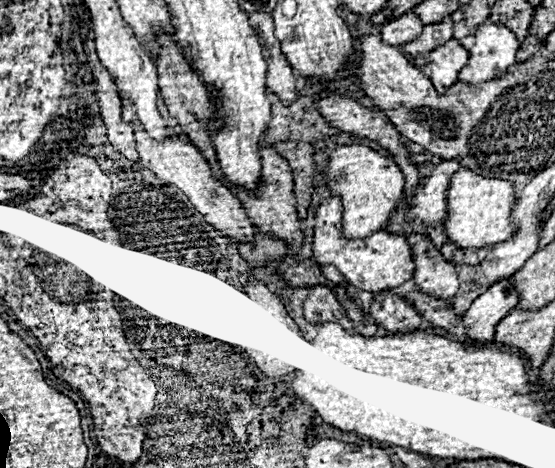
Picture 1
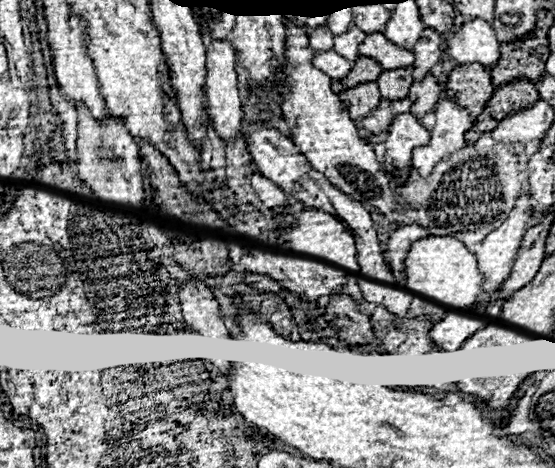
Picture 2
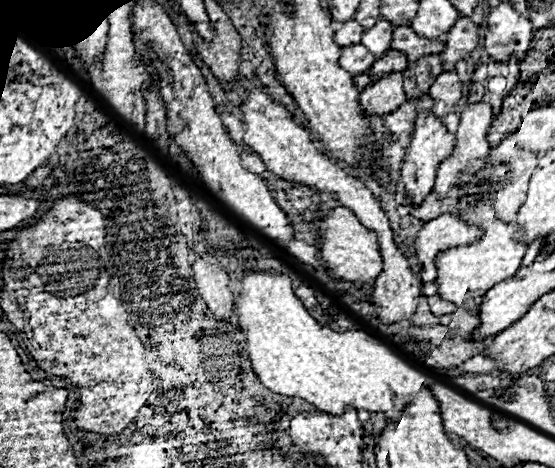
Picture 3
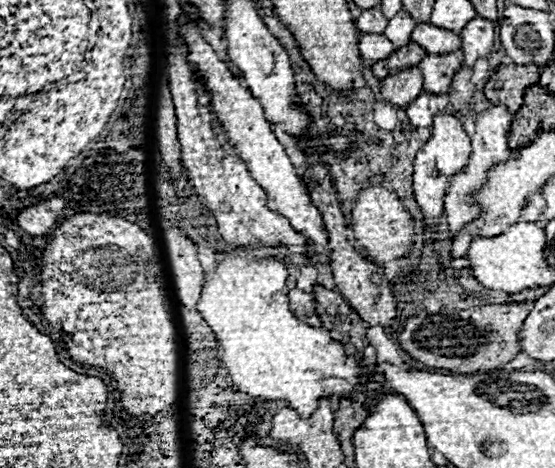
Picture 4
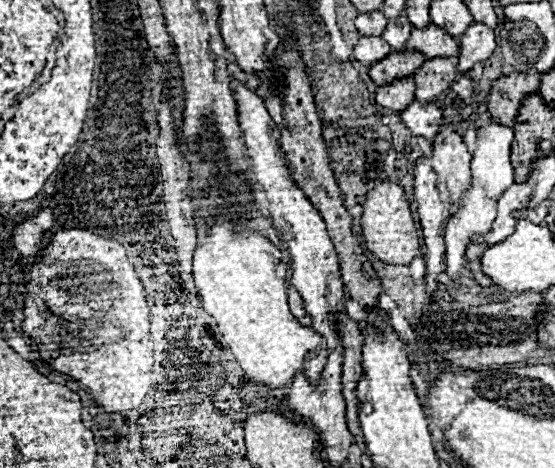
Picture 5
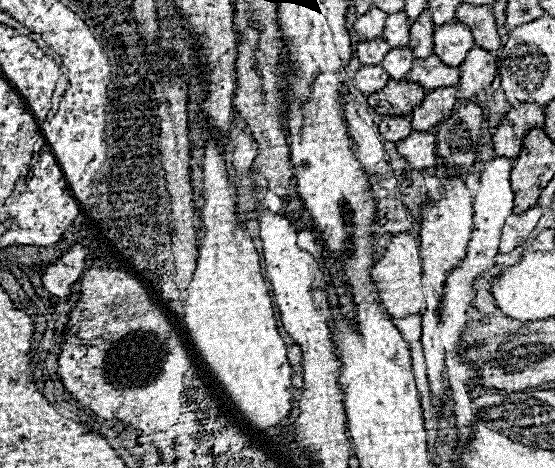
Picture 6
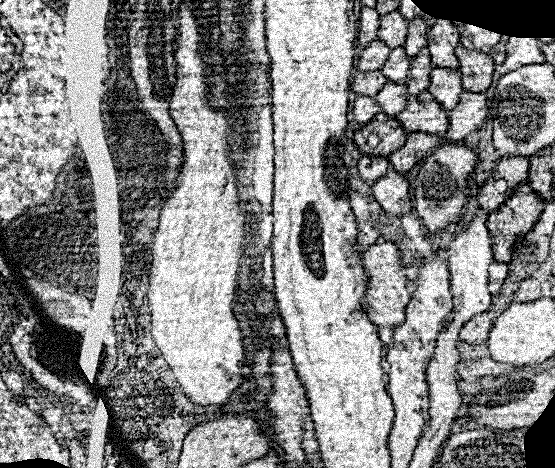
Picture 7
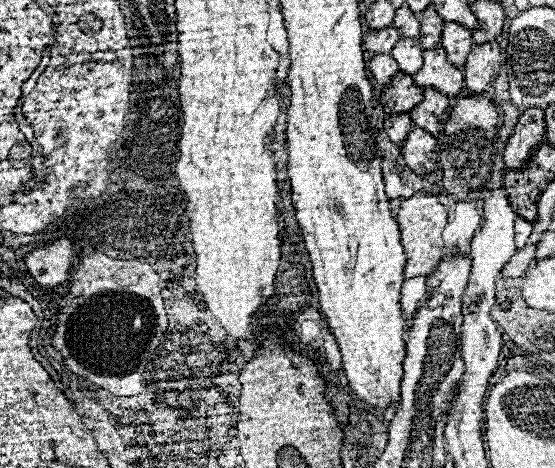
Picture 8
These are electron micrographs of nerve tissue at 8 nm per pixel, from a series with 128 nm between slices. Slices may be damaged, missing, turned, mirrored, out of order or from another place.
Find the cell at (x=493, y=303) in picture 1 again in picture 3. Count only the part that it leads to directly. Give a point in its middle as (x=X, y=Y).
(x=546, y=266)

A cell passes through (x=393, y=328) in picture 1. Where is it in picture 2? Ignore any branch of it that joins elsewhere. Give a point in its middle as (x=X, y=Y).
(x=355, y=329)

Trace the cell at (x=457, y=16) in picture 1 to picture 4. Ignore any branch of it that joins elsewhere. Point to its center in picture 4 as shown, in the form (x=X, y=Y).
(x=461, y=94)

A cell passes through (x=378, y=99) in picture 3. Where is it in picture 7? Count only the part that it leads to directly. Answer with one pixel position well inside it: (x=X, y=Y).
(x=372, y=168)

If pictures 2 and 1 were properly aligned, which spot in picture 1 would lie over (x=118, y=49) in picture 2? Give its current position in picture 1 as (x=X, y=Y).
(x=158, y=12)

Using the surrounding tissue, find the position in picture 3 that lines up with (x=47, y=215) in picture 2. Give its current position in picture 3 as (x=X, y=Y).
(x=75, y=208)

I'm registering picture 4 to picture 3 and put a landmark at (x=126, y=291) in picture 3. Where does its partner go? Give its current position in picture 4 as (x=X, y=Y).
(x=153, y=289)

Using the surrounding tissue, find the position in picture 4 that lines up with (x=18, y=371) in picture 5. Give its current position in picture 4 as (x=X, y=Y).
(x=48, y=362)

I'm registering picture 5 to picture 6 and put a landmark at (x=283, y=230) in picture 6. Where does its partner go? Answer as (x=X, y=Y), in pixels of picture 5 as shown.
(x=279, y=183)

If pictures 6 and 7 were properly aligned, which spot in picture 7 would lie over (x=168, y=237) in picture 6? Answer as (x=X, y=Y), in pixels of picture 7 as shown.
(x=147, y=219)

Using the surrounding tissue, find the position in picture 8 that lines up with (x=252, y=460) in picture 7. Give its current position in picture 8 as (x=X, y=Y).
(x=302, y=411)

